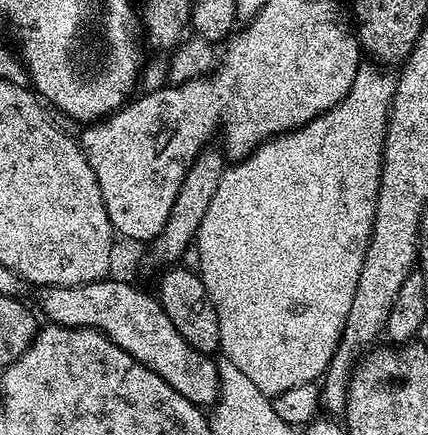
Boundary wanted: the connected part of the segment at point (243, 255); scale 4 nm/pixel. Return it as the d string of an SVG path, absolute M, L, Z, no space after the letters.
M361 62L354 77L354 85L350 85L350 93L346 93L346 97L342 97L338 105L306 125L295 127L285 135L276 135L268 142L261 143L243 159L225 166L218 189L215 190L214 197L210 198L201 227L196 231L194 246L198 249L200 258L198 274L217 311L218 328L221 330L219 350L224 353L223 358L227 362L238 365L238 369L242 369L242 373L246 373L246 377L250 377L250 381L254 381L254 385L258 385L258 389L262 389L262 393L269 397L286 393L286 389L294 389L294 385L316 383L330 365L342 337L346 313L350 313L350 305L358 289L358 273L362 273L362 261L366 257L368 242L372 240L374 209L378 201L384 160L384 138L388 128L388 110L392 108L392 95L396 91L396 79L393 72L391 75L388 71L391 70L375 62Z

